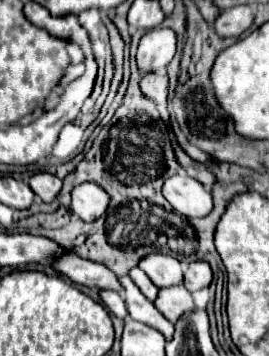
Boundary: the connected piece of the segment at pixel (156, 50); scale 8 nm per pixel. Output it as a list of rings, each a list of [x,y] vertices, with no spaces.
[[[168,27],[146,31],[140,39],[136,61],[142,71],[158,71],[168,67],[176,53],[176,33]]]

